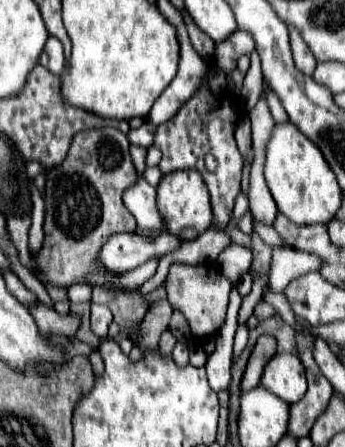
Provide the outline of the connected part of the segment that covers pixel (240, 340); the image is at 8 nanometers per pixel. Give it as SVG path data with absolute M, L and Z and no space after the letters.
M247 324L239 325L234 337L233 357L238 357L247 346L249 329Z

